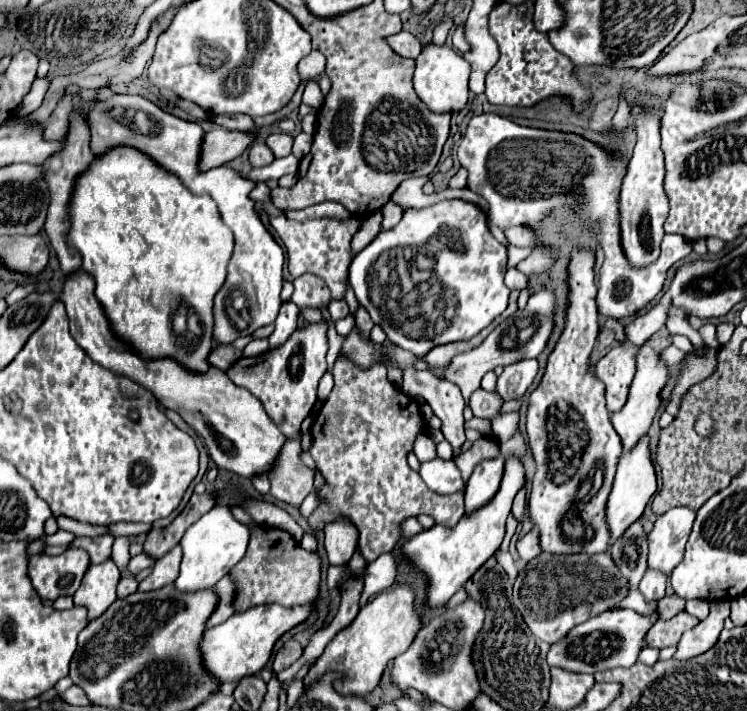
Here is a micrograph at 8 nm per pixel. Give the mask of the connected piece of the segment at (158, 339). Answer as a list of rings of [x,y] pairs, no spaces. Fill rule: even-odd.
[[[128,146],[112,148],[100,158],[94,158],[92,166],[76,180],[76,188],[70,202],[72,228],[68,242],[82,254],[82,268],[90,272],[96,280],[96,300],[106,312],[112,326],[112,334],[120,338],[130,350],[140,354],[144,360],[172,358],[192,372],[208,372],[208,354],[212,350],[212,328],[214,328],[214,296],[228,276],[228,262],[232,258],[232,230],[224,226],[216,208],[212,208],[212,198],[206,194],[196,196],[180,184],[176,176],[170,176],[142,152]],[[180,302],[190,304],[204,328],[204,336],[194,352],[176,344],[176,334],[172,332],[172,316]]]

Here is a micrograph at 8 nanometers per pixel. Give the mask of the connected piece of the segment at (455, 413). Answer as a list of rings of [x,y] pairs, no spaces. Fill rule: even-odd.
[[[384,342],[384,346],[388,346],[390,350],[392,350],[392,356],[402,364],[402,368],[404,368],[404,384],[402,384],[402,390],[406,392],[406,394],[410,394],[410,396],[422,396],[426,402],[428,402],[428,406],[434,410],[434,414],[442,420],[442,434],[444,434],[444,438],[450,442],[450,446],[452,446],[452,460],[456,458],[456,456],[460,456],[460,448],[462,448],[462,444],[466,442],[466,436],[464,436],[464,416],[462,416],[462,412],[464,412],[464,398],[462,398],[462,394],[460,394],[460,388],[456,386],[456,384],[452,384],[452,382],[448,382],[448,380],[442,380],[442,378],[436,378],[432,372],[416,372],[414,370],[414,360],[416,360],[416,356],[414,354],[408,354],[406,350],[402,350],[402,348],[398,348],[396,344],[392,344],[392,342]]]

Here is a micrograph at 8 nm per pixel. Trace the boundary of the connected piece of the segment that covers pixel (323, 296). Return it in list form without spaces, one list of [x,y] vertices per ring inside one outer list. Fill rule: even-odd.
[[[304,274],[294,280],[294,294],[292,302],[304,310],[304,308],[328,308],[330,304],[330,290],[324,286],[324,280],[314,274]]]

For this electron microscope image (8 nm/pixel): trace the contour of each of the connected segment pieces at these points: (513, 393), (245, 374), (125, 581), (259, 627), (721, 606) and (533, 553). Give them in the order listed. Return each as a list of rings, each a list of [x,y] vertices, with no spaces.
[[[524,360],[520,364],[506,366],[504,372],[496,380],[494,392],[500,394],[500,398],[504,402],[520,400],[524,396],[524,392],[528,390],[528,386],[532,384],[532,380],[536,378],[536,372],[538,372],[536,360]]]
[[[306,324],[304,330],[296,330],[290,340],[276,348],[268,350],[254,358],[240,358],[230,370],[228,378],[236,384],[252,392],[266,408],[268,416],[282,430],[286,438],[296,438],[302,420],[310,414],[316,404],[316,388],[320,378],[326,374],[326,328],[328,324]]]
[[[132,575],[121,578],[117,586],[117,597],[126,598],[130,596],[130,594],[137,591],[138,584],[138,581]]]
[[[318,598],[308,606],[284,608],[284,606],[268,604],[268,606],[252,606],[252,610],[244,610],[244,614],[234,614],[226,622],[204,632],[204,638],[202,638],[204,668],[208,670],[208,674],[216,676],[220,682],[258,674],[270,660],[276,640],[288,630],[292,630],[294,626],[308,620],[316,604],[318,604]]]
[[[716,600],[710,604],[710,614],[706,620],[698,622],[694,628],[686,630],[678,642],[676,658],[686,660],[700,656],[702,652],[710,650],[724,628],[724,620],[730,616],[730,602],[728,600]]]
[[[532,528],[526,536],[522,536],[516,544],[518,554],[520,554],[520,562],[526,564],[528,560],[536,558],[542,550],[540,550],[540,532],[536,528]]]

